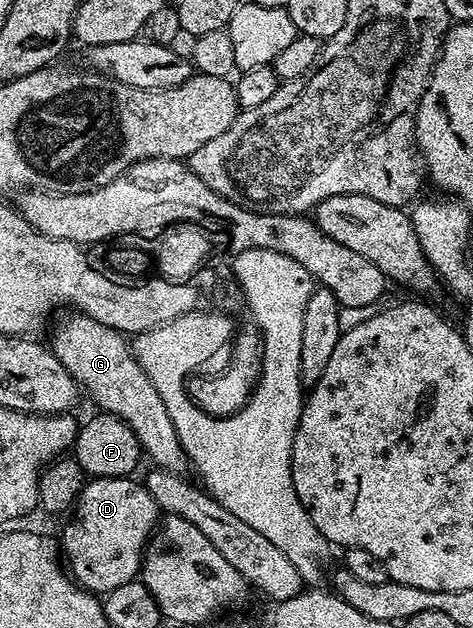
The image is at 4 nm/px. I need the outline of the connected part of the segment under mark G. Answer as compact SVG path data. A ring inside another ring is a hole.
M79 312L69 315L69 318L57 324L50 341L50 348L62 360L62 368L70 372L81 391L85 395L89 394L100 405L99 409L103 413L121 418L132 429L140 441L141 451L147 461L148 458L152 461L153 467L173 472L183 471L186 459L174 428L174 420L170 412L166 412L166 404L162 404L158 388L154 388L150 376L146 376L132 354L129 339L106 324L98 324L98 320L90 316Z

